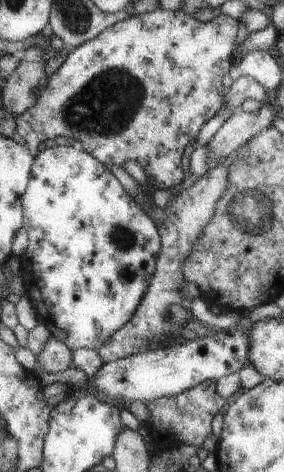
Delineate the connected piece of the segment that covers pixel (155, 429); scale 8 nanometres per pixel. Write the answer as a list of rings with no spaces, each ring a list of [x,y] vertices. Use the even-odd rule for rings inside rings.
[[[208,380],[176,396],[164,396],[144,402],[148,408],[148,424],[145,428],[154,443],[155,453],[164,451],[172,445],[200,446],[204,439],[210,436],[211,421],[226,404],[226,400],[214,390],[214,382],[215,380]]]

